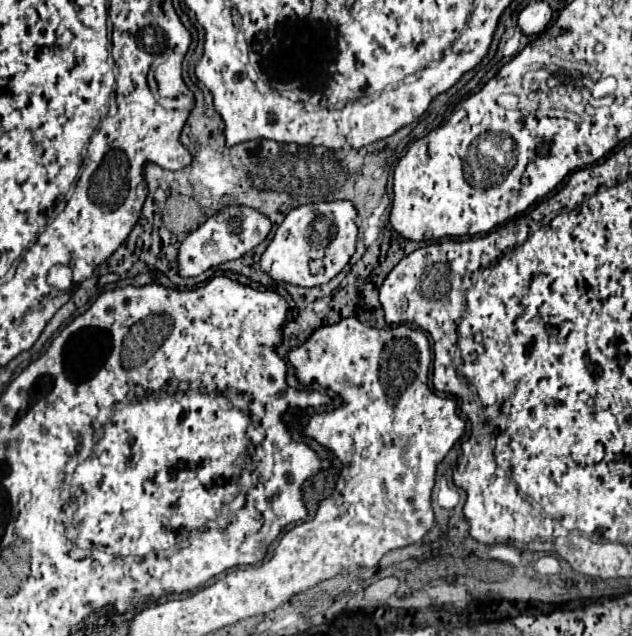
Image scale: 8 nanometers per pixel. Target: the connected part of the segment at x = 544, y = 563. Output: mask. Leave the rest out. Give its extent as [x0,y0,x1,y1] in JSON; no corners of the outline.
[535,555,561,575]

